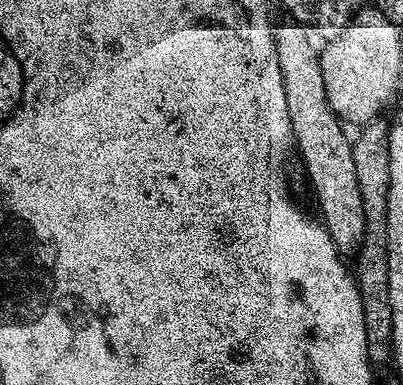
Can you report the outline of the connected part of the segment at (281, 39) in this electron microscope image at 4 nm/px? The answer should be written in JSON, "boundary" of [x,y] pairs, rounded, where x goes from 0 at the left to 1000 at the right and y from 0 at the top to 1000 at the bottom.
{"boundary":[[[710,55],[680,73],[677,99],[687,158],[707,221],[707,273],[722,306],[730,379],[742,382],[762,465],[792,525],[789,566],[804,600],[826,626],[844,665],[871,668],[901,623],[906,543],[896,532],[896,481],[886,481],[886,429],[876,429],[873,364],[861,361],[846,312],[821,288],[809,257],[809,216],[792,166],[794,135],[772,125],[764,73],[730,55]]]}

